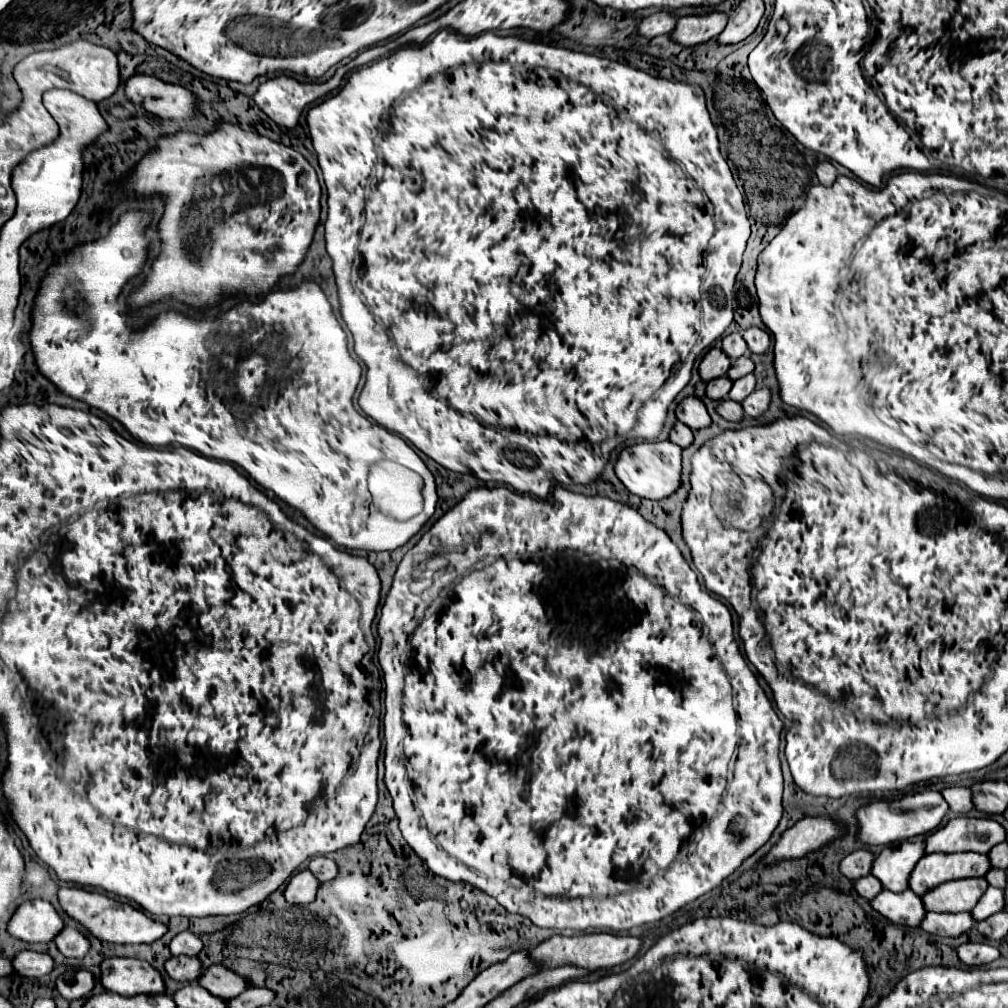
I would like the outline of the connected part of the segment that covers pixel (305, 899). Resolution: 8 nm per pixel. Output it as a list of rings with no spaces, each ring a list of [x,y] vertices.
[[[306,869],[306,871],[300,871],[290,877],[284,897],[290,905],[308,905],[316,899],[318,887],[320,887],[320,881],[314,877],[314,873],[310,873]]]

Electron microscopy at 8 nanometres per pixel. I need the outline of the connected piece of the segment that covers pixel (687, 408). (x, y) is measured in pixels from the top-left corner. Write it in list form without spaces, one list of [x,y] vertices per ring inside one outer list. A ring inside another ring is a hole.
[[[690,395],[678,403],[676,417],[678,417],[678,421],[690,425],[692,429],[702,429],[702,427],[710,425],[710,415],[706,411],[704,401],[694,395]]]

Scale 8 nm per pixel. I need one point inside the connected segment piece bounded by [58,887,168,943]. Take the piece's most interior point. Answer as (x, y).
(110, 920)

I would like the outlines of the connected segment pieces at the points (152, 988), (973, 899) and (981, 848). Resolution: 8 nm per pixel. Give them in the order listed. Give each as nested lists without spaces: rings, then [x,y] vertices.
[[[110,957],[102,965],[102,985],[108,991],[132,997],[140,993],[166,993],[162,975],[142,959],[128,957]]]
[[[984,877],[956,879],[934,887],[930,893],[922,897],[922,901],[928,911],[938,911],[938,913],[972,911],[986,889],[988,881]]]
[[[954,817],[926,839],[926,853],[988,853],[994,845],[1006,841],[1006,829],[986,817]]]

